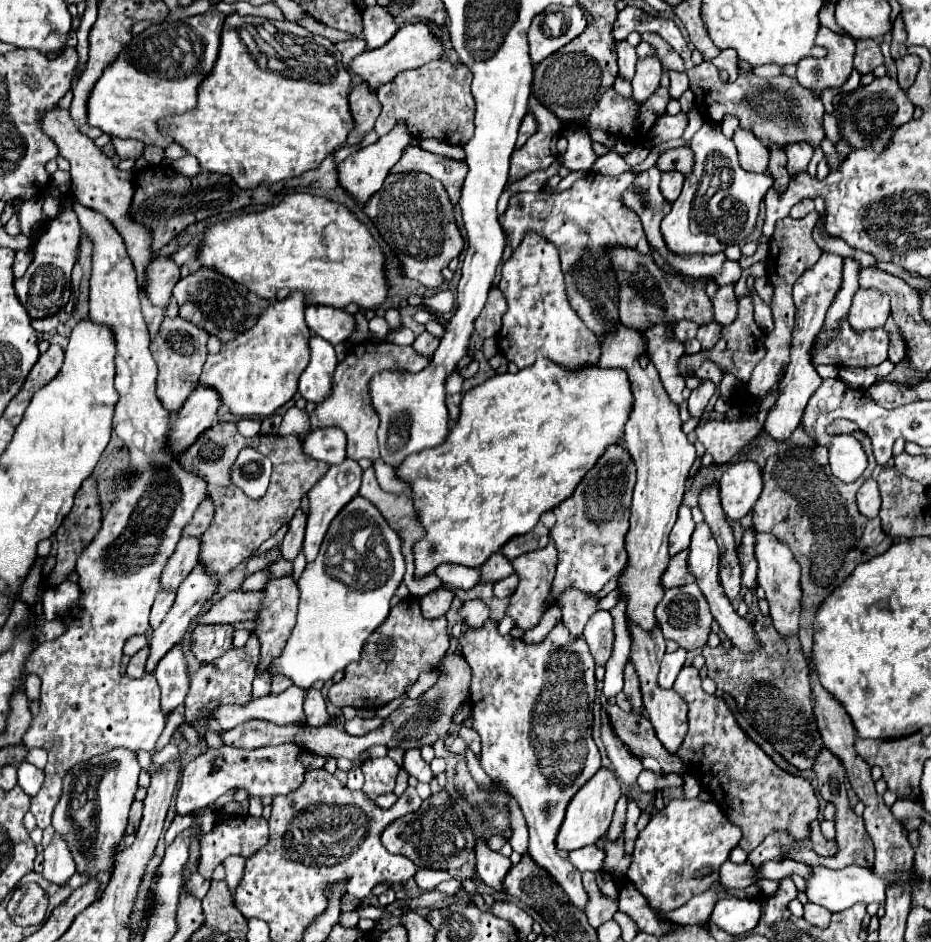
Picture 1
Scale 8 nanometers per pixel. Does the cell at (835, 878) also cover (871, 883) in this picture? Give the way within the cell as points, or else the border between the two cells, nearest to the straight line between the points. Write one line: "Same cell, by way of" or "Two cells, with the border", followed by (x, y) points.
Same cell, by way of (853, 883)

